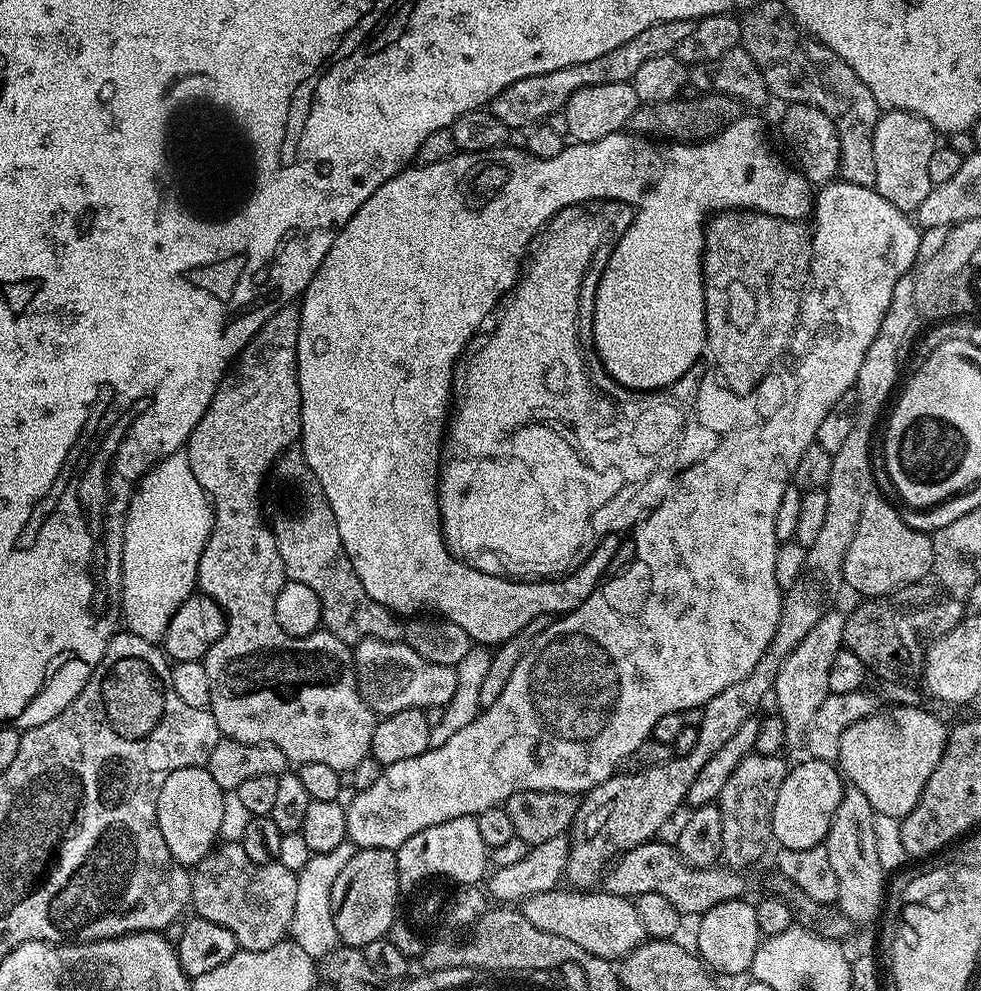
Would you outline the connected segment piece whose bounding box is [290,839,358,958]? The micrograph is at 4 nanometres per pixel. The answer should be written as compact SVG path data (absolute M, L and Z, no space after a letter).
M343 840L334 850L317 852L308 859L306 866L296 873L298 895L294 901L294 918L290 929L290 939L306 954L314 958L329 956L340 944L338 930L334 930L334 914L332 913L332 891L334 882L338 882L338 874L342 874L342 866L350 862L350 858L357 852L357 847L351 840Z

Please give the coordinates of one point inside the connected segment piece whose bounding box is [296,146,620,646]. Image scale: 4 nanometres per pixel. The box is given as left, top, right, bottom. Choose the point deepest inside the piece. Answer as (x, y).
(406, 283)

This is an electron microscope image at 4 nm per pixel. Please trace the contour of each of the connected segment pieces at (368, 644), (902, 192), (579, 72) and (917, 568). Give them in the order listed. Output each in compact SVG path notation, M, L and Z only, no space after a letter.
M366 638L355 645L354 659L360 697L372 707L377 717L398 714L398 710L435 708L448 704L450 698L454 698L456 669L426 662L418 650L403 640Z
M897 108L881 111L878 122L874 126L874 185L876 192L890 202L898 210L909 214L915 213L918 206L922 206L926 194L930 194L932 183L930 182L930 154L938 146L938 133L926 118L916 116L913 112L903 112Z
M691 20L658 22L642 30L642 34L630 38L630 42L618 46L618 50L602 54L602 58L594 58L578 66L562 66L562 70L550 70L550 74L534 74L534 78L522 78L506 86L506 90L502 90L493 98L490 111L494 118L500 119L509 130L531 129L547 121L548 116L561 111L570 94L574 94L574 90L580 90L582 86L602 86L606 82L631 82L634 74L638 74L638 70L648 59L675 53L678 42L682 42L682 38L687 38L692 26Z
M879 494L866 498L866 506L862 506L862 518L858 518L858 530L854 530L854 538L850 538L850 550L846 550L844 559L844 584L852 587L860 598L888 598L891 592L907 589L913 584L921 583L928 571L933 571L935 562L931 535L926 531L919 532L911 528L896 513L892 504L887 504Z

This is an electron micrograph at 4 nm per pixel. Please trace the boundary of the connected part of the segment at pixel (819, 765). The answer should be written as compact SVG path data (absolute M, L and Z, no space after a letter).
M804 758L801 764L793 763L788 769L786 778L782 782L782 790L778 790L778 799L774 802L772 811L772 840L780 848L790 850L810 850L823 845L828 831L832 825L834 814L838 810L838 802L842 802L846 784L842 779L842 773L833 761L814 760Z

